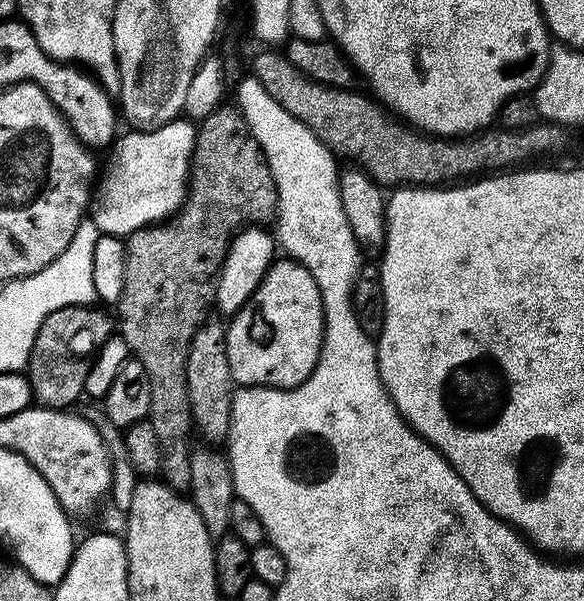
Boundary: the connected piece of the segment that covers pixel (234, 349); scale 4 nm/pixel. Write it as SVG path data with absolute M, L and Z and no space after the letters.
M285 256L274 261L269 271L263 276L259 288L243 304L243 308L232 315L226 329L227 359L230 361L231 376L238 387L267 386L270 390L290 390L315 368L321 355L321 345L325 339L325 309L319 292L319 284L315 284L315 276L303 268L303 264Z

